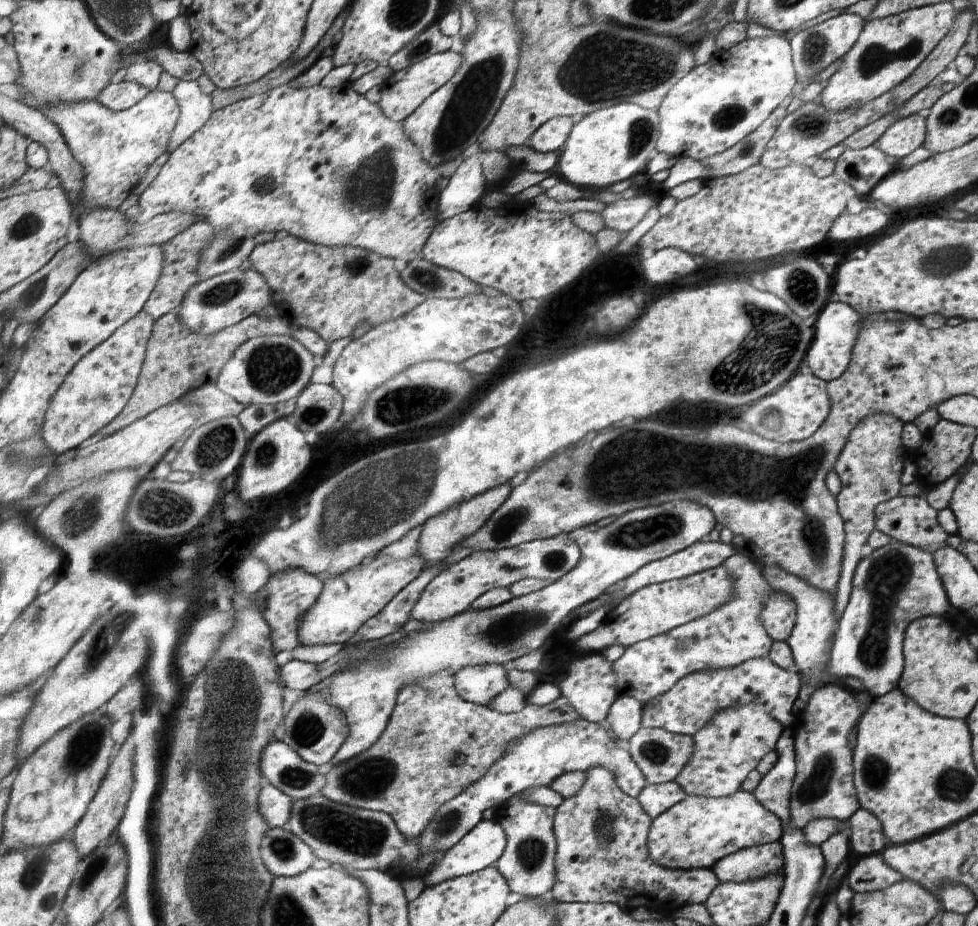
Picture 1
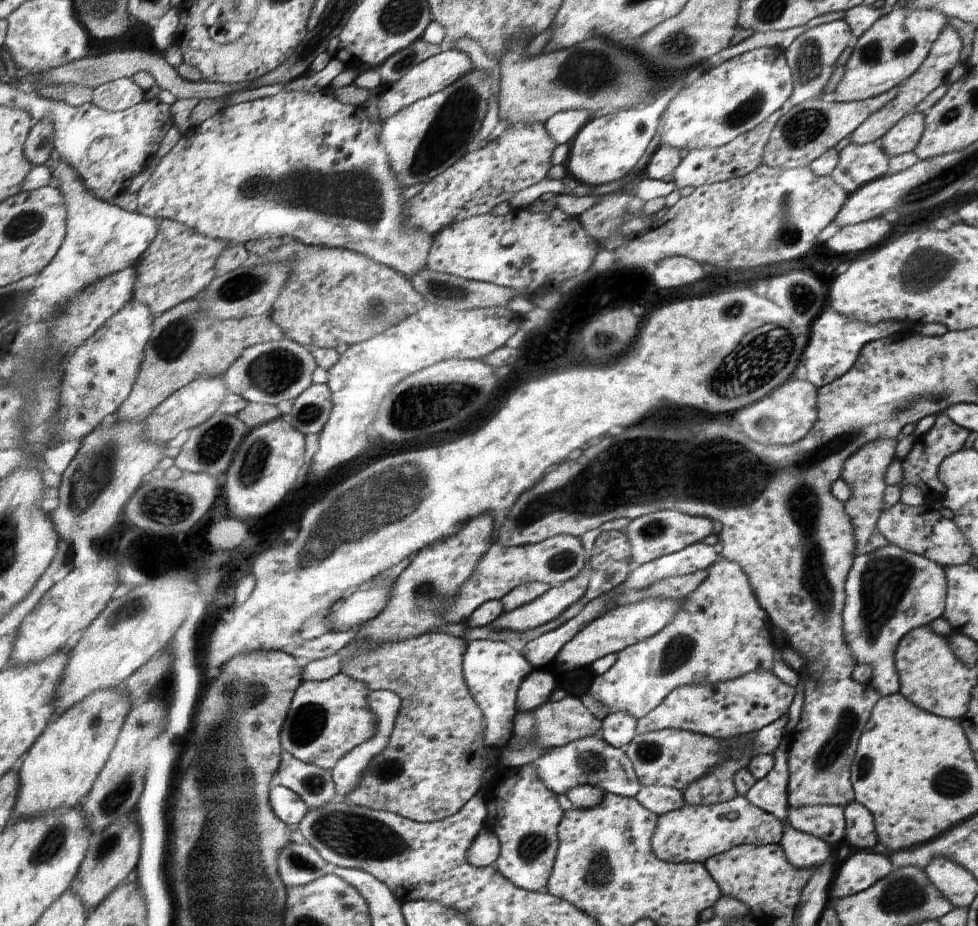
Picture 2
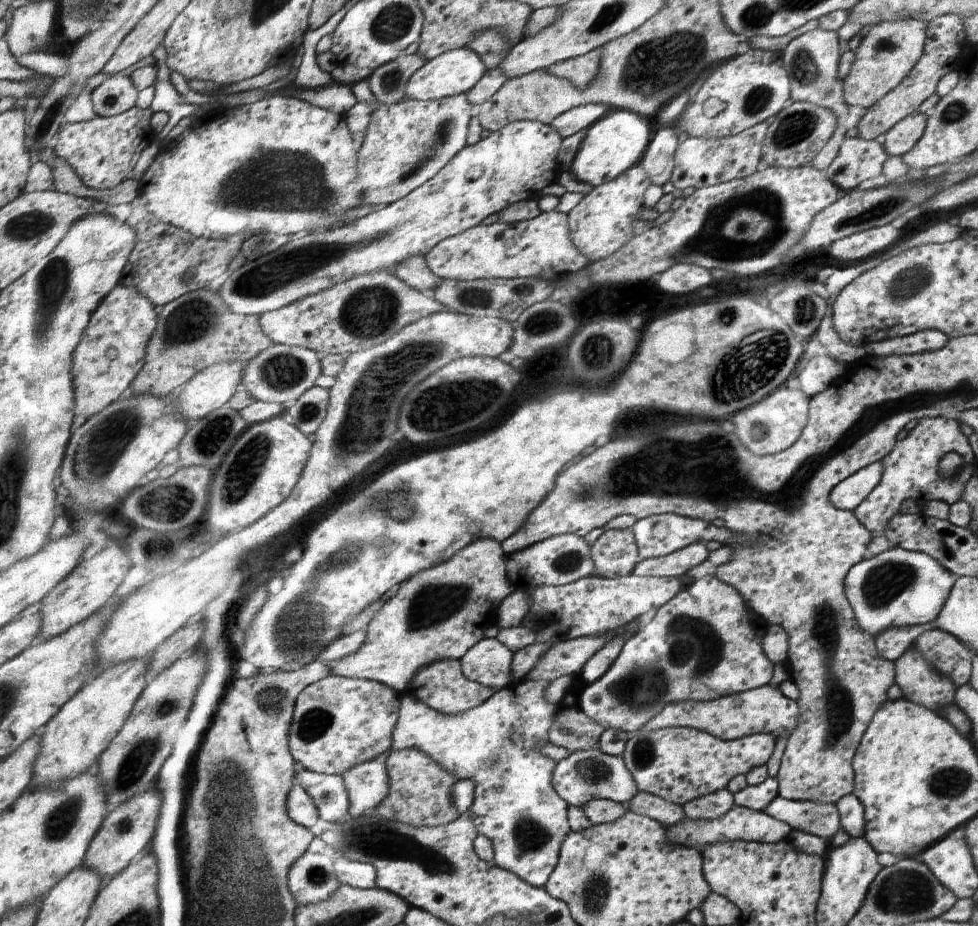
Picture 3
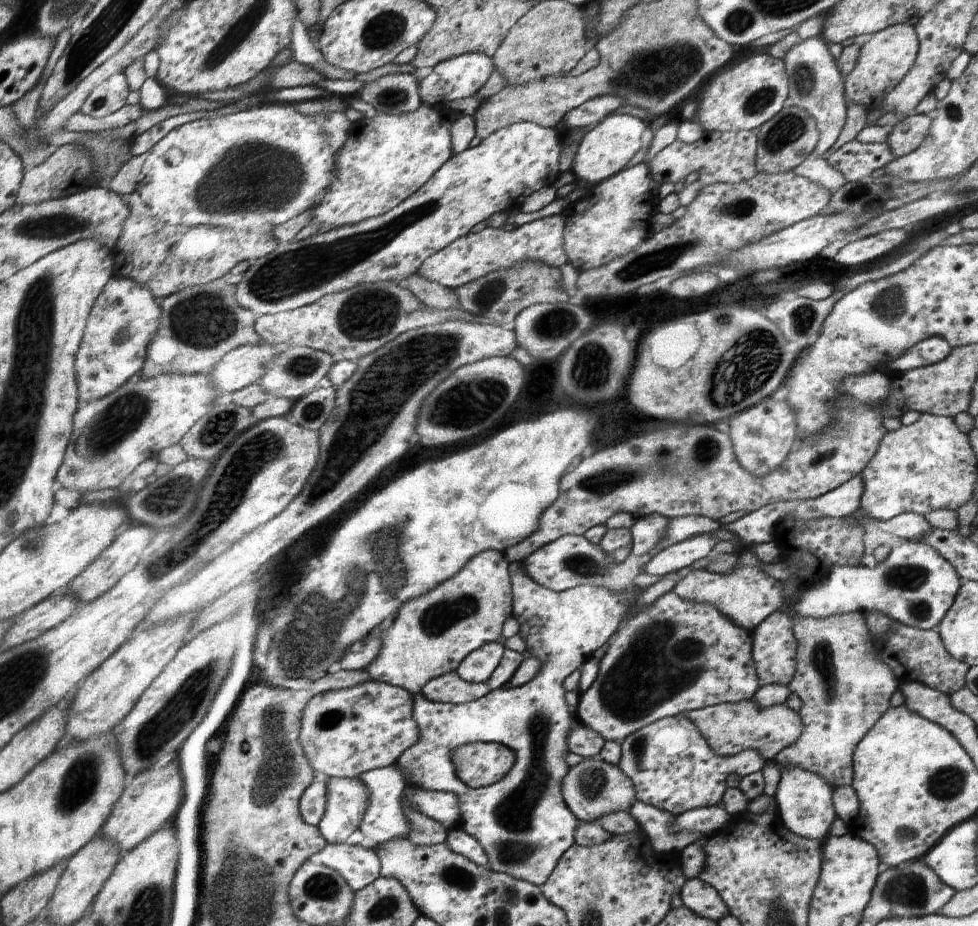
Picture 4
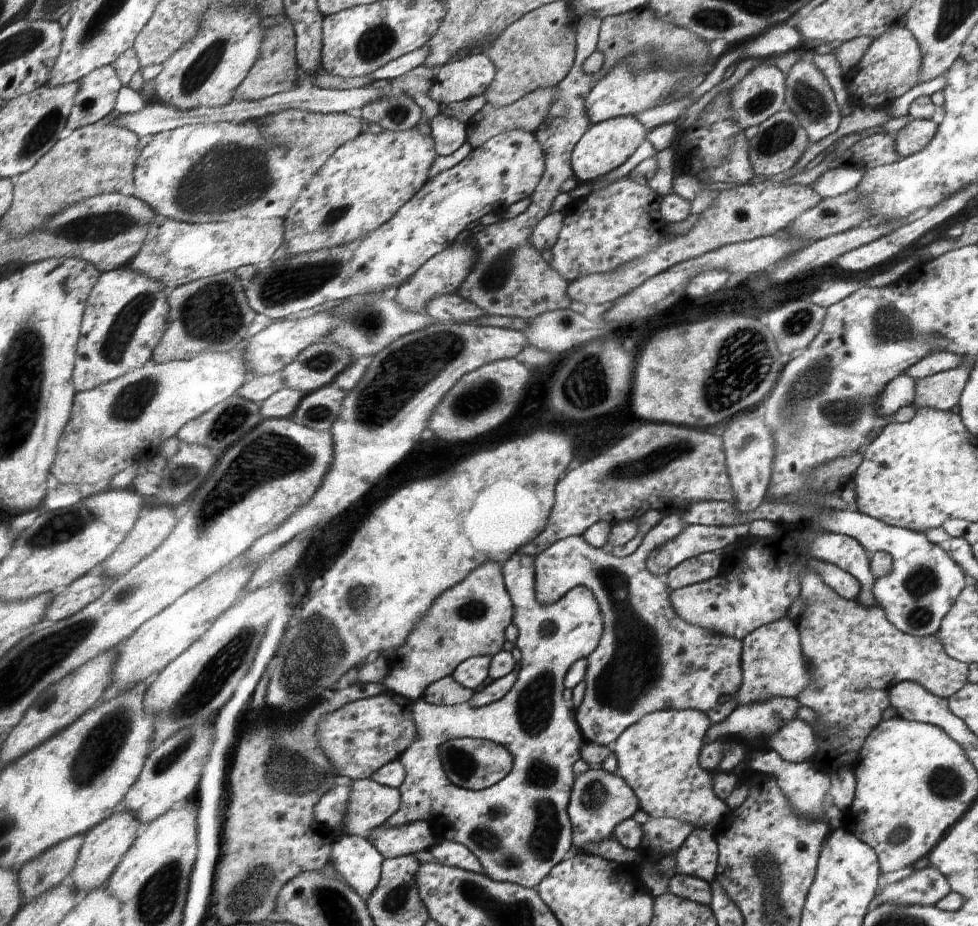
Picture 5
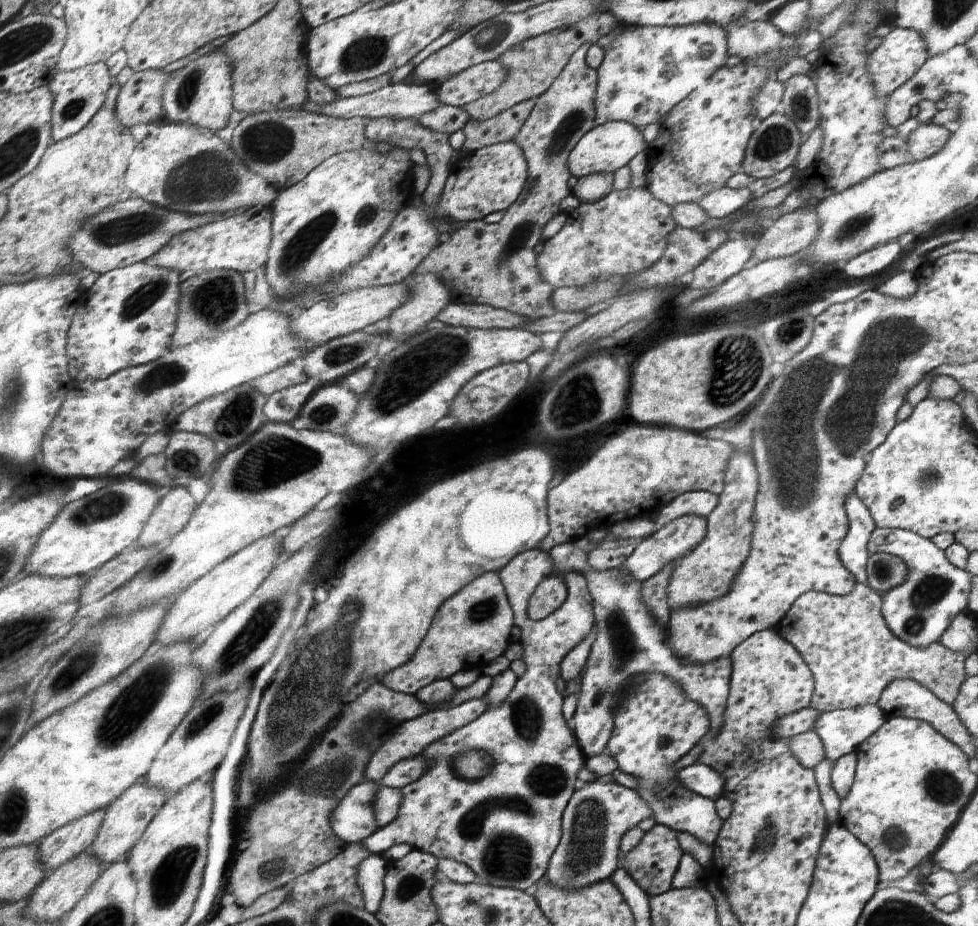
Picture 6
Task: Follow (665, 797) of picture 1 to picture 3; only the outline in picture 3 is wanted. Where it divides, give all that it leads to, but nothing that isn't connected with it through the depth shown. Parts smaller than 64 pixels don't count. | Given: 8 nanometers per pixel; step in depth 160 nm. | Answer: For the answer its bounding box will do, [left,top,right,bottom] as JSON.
[627,791,688,829]

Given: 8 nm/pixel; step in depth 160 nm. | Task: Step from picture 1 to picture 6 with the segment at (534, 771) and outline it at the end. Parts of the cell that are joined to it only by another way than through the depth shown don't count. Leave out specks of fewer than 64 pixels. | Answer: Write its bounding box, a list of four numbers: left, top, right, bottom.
[545,780,652,891]

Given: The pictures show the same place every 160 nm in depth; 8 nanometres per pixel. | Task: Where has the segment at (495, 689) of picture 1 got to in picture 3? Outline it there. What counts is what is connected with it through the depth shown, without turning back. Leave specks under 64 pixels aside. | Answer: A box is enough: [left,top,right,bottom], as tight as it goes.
[460,638,513,689]

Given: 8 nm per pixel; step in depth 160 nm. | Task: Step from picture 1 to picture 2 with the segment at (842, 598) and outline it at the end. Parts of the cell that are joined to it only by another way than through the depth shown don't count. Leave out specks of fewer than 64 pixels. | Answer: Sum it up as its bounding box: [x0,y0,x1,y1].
[841,438,899,548]

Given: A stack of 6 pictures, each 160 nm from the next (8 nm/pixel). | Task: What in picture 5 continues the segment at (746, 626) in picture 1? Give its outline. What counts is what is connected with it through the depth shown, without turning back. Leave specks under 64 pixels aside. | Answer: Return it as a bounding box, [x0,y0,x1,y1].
[535,512,742,747]

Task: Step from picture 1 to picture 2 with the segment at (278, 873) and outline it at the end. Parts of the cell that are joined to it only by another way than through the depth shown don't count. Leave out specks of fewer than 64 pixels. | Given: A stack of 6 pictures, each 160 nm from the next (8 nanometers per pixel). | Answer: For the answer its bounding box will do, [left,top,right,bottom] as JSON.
[279,842,327,888]

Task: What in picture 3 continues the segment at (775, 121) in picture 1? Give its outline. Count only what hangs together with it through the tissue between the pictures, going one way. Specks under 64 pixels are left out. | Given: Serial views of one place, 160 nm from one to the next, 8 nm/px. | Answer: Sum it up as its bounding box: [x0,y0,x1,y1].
[669,119,771,190]

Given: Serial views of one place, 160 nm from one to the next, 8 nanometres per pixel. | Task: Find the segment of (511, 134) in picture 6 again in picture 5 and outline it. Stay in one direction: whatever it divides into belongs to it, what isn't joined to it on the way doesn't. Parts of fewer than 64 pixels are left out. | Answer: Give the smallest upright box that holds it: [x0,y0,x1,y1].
[466,88,555,149]

